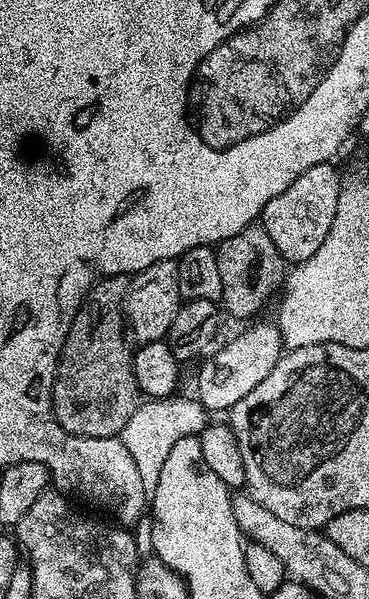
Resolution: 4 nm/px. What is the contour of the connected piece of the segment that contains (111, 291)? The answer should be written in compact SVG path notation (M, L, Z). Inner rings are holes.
M124 274L98 279L84 296L68 328L50 401L54 418L64 432L81 438L117 438L124 424L128 424L128 416L140 404L132 346L124 325L124 303L129 288L130 278Z

